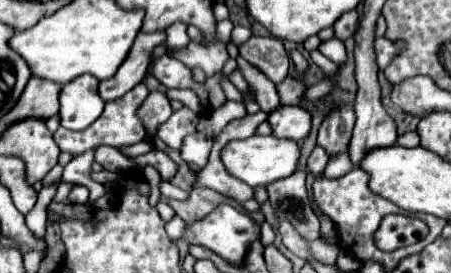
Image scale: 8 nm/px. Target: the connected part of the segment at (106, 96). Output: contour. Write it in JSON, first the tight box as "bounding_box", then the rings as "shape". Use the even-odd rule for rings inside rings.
{"bounding_box":[99,32,165,102],"shape":[[[139,32],[129,56],[119,66],[117,74],[109,80],[99,82],[99,96],[103,98],[103,102],[117,100],[123,94],[127,94],[135,84],[139,84],[147,72],[153,48],[163,42],[165,42],[165,32],[155,32],[155,34]]]}

